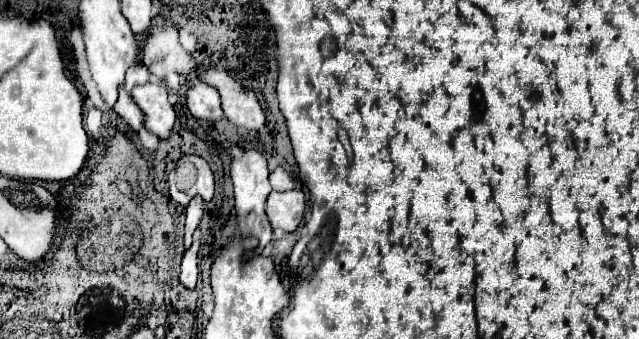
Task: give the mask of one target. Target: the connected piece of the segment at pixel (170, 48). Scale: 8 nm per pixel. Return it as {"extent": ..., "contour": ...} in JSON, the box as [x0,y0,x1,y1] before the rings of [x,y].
{"extent":[141,24,197,80],"contour":[[[173,24],[151,26],[145,42],[141,44],[141,62],[149,68],[155,80],[165,80],[169,72],[191,74],[197,70],[195,60],[183,50]]]}

